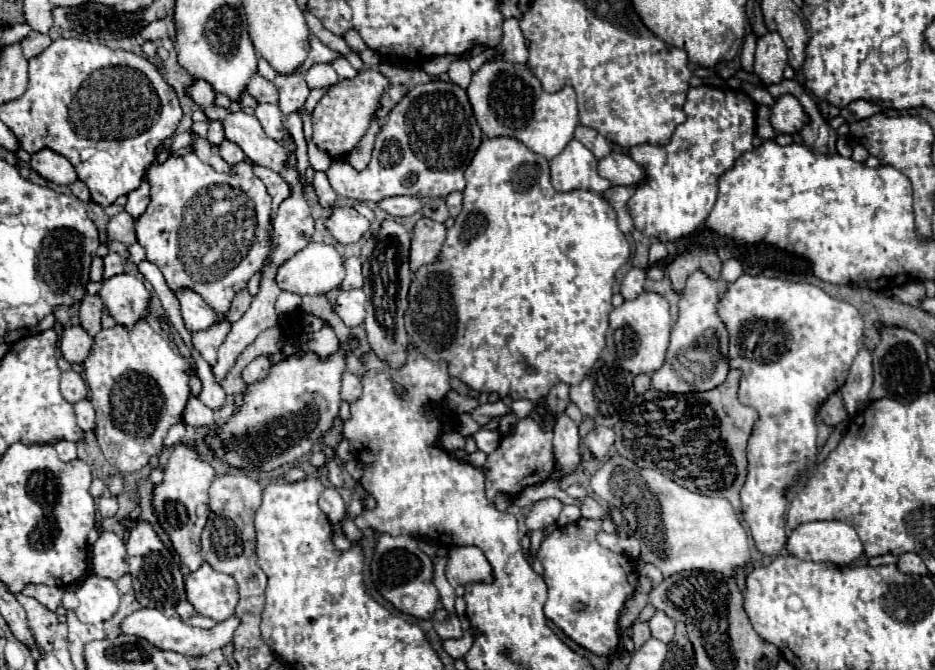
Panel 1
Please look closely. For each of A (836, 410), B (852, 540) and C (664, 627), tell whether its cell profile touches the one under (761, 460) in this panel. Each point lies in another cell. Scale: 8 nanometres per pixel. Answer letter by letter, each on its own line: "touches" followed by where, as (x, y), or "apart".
A: touches (827, 399)
B: touches (786, 542)
C: apart

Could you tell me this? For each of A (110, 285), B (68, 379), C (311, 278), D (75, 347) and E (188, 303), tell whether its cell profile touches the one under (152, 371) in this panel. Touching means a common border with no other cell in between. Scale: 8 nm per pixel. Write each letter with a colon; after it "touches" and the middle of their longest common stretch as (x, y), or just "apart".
A: touches (133, 323)
B: touches (86, 385)
C: apart
D: touches (89, 351)
E: apart

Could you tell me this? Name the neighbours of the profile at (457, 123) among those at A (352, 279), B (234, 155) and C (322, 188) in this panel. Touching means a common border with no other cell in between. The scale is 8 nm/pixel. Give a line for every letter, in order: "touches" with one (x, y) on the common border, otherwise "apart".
A: apart
B: apart
C: touches (331, 185)

